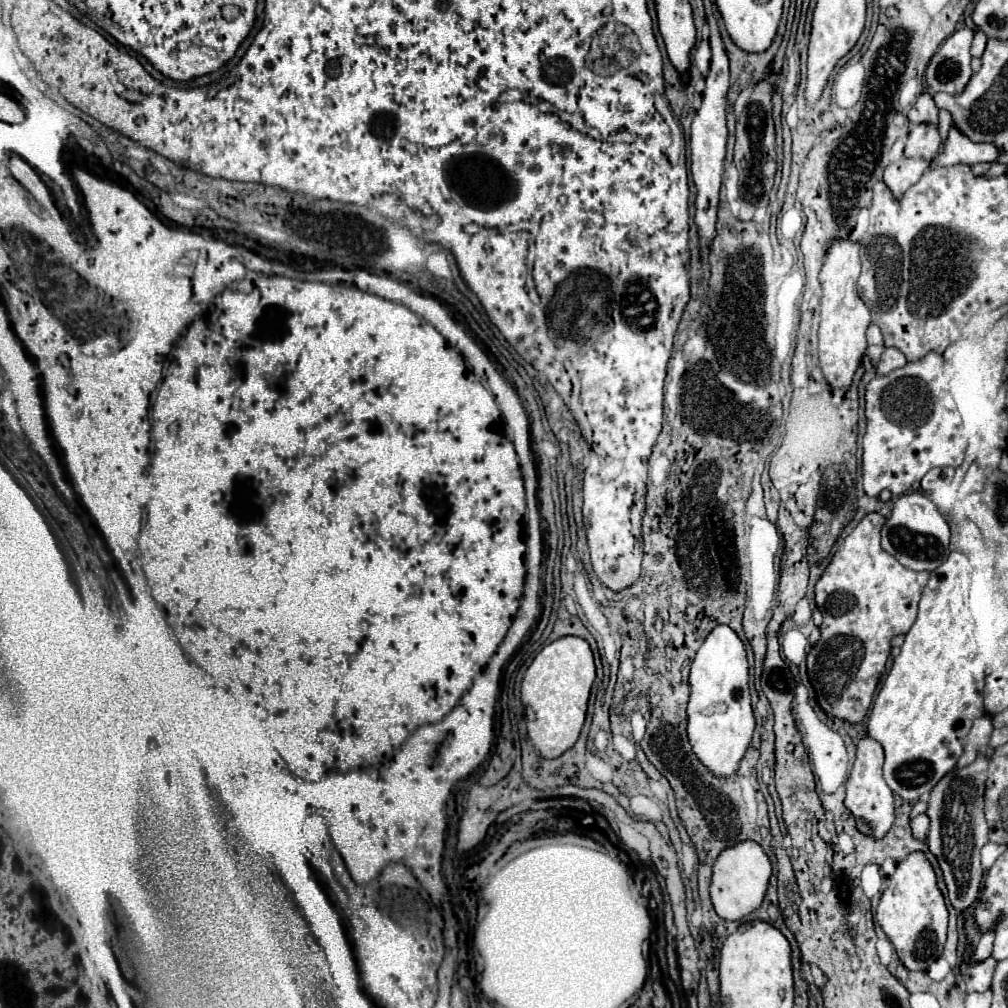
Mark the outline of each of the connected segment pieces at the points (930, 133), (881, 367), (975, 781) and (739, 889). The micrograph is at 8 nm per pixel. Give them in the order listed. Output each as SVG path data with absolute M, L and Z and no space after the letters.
M918 123L912 125L904 155L906 157L922 157L922 159L932 159L938 155L942 147L942 137L938 133L938 127L932 123Z
M888 347L882 353L882 359L878 361L876 371L878 371L878 375L886 375L898 367L904 367L904 365L906 365L906 357L902 355L902 351L898 351L896 347Z
M980 753L976 761L964 769L950 771L930 795L928 817L928 845L930 851L938 857L938 863L944 871L944 879L950 891L950 901L956 911L970 907L980 891L982 867L980 867L980 849L988 841L988 825L984 819L984 781L986 781L988 759Z
M742 841L734 847L726 847L712 867L712 883L710 883L710 897L714 903L716 913L722 919L738 921L752 911L756 911L764 899L768 879L772 875L772 865L764 849L756 841Z

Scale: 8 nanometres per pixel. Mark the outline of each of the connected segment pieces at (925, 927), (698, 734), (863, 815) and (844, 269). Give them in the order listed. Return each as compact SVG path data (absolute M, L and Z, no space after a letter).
M922 851L910 853L896 865L894 875L888 879L888 887L880 897L876 921L892 941L906 969L926 971L928 965L942 955L948 929L948 907L942 891L938 889L934 867Z
M716 625L698 649L690 669L690 689L688 739L692 751L714 775L732 777L750 745L754 711L750 703L746 649L728 625Z
M868 735L858 741L858 755L852 767L852 773L846 781L846 807L856 817L858 829L866 835L872 835L880 839L894 823L894 791L886 785L882 777L882 765L884 765L884 751L882 745Z
M850 239L832 241L830 251L824 257L824 267L820 271L822 283L822 319L818 329L818 353L820 367L830 387L844 389L852 385L854 373L862 363L862 355L866 353L866 329L870 325L870 311L862 303L856 293L856 279L860 277L860 253L858 243Z

